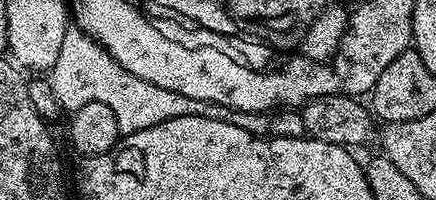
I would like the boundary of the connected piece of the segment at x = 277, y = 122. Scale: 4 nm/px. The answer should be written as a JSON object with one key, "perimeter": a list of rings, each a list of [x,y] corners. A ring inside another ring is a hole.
{"perimeter":[[[80,27],[66,29],[63,35],[63,47],[59,47],[59,59],[55,59],[48,77],[54,99],[66,111],[83,107],[83,103],[103,103],[111,107],[111,111],[115,111],[115,120],[119,122],[119,131],[123,135],[155,127],[167,119],[176,117],[210,117],[220,121],[230,121],[235,127],[243,127],[243,131],[247,131],[253,137],[306,136],[301,114],[293,107],[278,107],[268,113],[244,113],[222,105],[187,99],[187,95],[155,87],[155,83],[147,83],[147,79],[131,75],[131,71],[124,69],[99,42],[94,41]]]}

